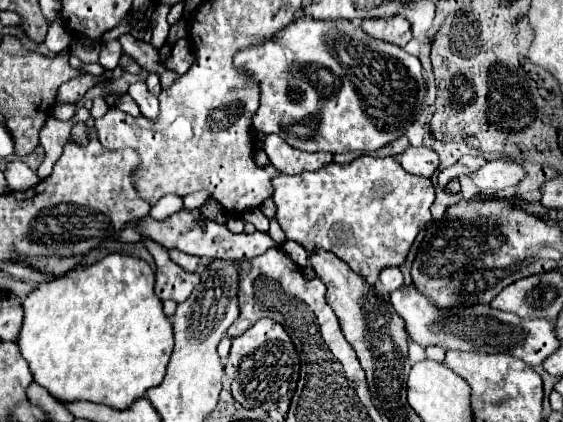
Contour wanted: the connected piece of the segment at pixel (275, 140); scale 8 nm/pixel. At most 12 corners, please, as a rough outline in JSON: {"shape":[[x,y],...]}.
{"shape":[[264,136],[262,150],[284,174],[320,170],[328,152],[300,152],[280,136]]}

